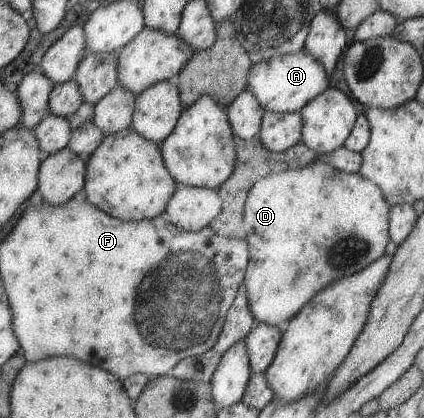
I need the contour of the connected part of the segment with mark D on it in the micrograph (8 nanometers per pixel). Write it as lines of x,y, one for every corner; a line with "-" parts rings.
314,161
301,169
288,169
283,172
270,173
259,178
248,191
243,204
243,222
242,228
245,232
244,239
247,242
249,259
242,285
244,285
248,308
255,318
256,322
269,325
276,325
282,328
302,308
305,302
308,302
320,289
327,287
332,281
342,277
350,276
368,264
373,263
377,258
384,254
384,246
389,240
389,204
382,196
382,191
371,180
360,176
360,173
345,173
336,170
328,163

